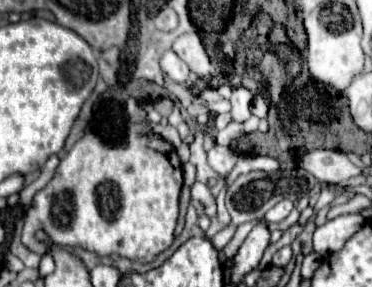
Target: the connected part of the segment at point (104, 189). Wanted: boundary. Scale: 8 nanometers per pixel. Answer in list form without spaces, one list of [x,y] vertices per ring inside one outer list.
[[[145,122],[129,124],[125,146],[109,146],[101,142],[97,134],[85,132],[85,136],[61,160],[49,184],[35,194],[33,204],[25,216],[23,244],[29,246],[29,238],[37,230],[43,230],[53,244],[59,244],[69,250],[77,250],[75,246],[81,246],[83,250],[93,252],[101,258],[117,252],[135,262],[151,262],[161,252],[169,250],[175,240],[183,170],[175,148],[159,134],[141,136],[143,126]]]

